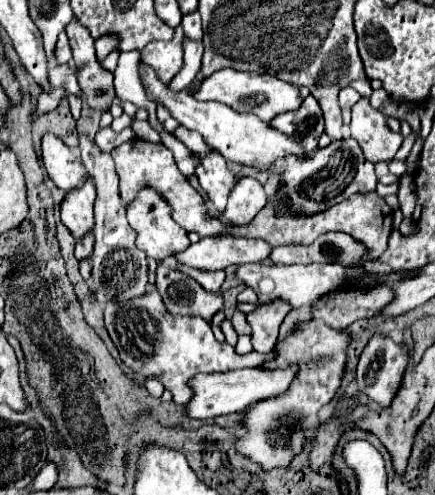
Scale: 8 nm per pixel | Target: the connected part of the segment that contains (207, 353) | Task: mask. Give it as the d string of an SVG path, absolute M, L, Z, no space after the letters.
M152 290L132 302L108 302L104 310L106 330L116 344L120 358L126 366L130 366L136 374L138 370L144 376L158 378L164 388L174 394L176 404L184 404L190 400L192 390L188 380L196 374L212 374L236 368L250 368L264 364L264 358L272 358L274 354L250 352L246 356L238 356L228 342L218 342L212 334L212 326L204 322L204 318L196 316L172 316L168 314L158 290Z

